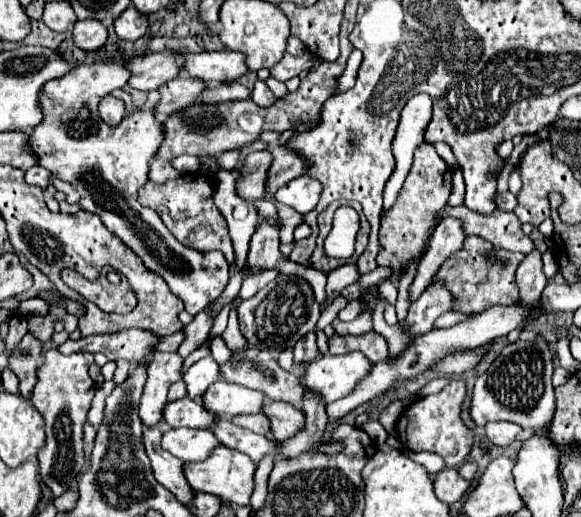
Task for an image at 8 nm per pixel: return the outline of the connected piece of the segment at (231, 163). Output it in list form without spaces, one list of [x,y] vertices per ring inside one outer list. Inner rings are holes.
[[[240,149],[236,151],[226,151],[224,155],[218,157],[220,170],[234,171],[238,167],[238,159],[240,159]]]

